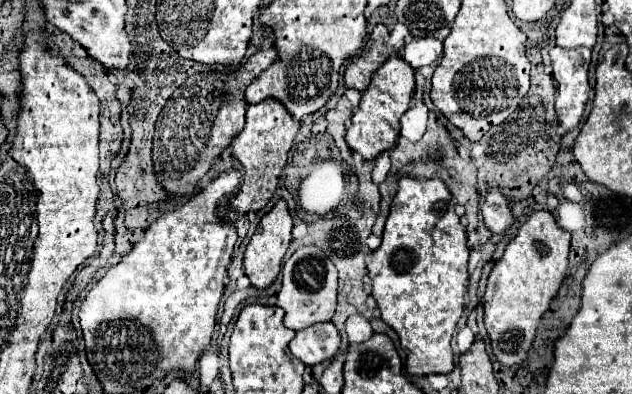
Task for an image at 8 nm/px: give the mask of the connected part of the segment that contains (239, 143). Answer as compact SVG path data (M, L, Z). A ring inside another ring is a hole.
M265 99L255 105L247 105L247 123L241 135L233 137L231 141L231 153L239 159L243 165L243 183L239 191L231 197L231 207L239 213L259 211L263 209L269 199L275 193L275 187L279 183L279 175L287 163L287 153L295 141L295 135L299 131L301 123L293 119L285 111L283 103L277 103L275 99Z

